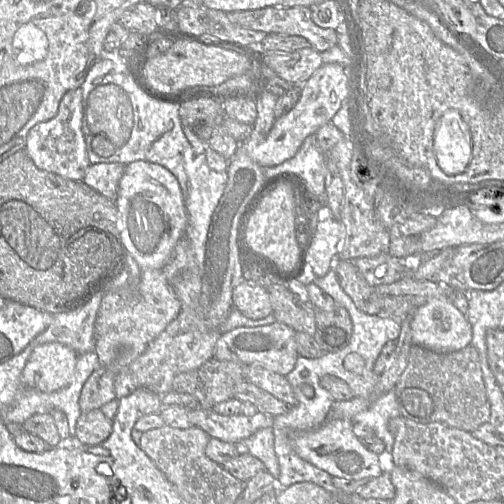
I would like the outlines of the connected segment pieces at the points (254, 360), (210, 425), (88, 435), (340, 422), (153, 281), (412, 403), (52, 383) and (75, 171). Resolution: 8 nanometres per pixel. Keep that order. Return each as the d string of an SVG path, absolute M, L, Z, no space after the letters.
M276 321L259 327L240 327L221 334L214 352L214 358L221 361L235 361L242 364L258 364L264 368L288 375L295 367L298 358L295 333L291 327Z
M187 409L193 426L201 428L211 438L224 442L240 444L263 428L272 428L274 417L258 411L254 416L243 414L225 416L213 409Z
M101 409L82 413L76 425L75 436L85 446L95 446L106 441L113 430L113 420L107 418Z
M329 419L314 430L296 434L292 448L303 460L326 471L332 477L348 480L372 479L381 475L378 455L367 450L353 433L349 419Z
M143 269L137 292L103 292L95 321L95 349L103 368L114 372L114 390L119 400L136 390L128 366L147 349L178 316L181 301L166 280L162 269Z
M471 344L446 354L412 345L406 369L395 384L394 390L400 414L420 424L442 422L471 433L490 419L490 403L479 354Z
M58 342L37 346L23 369L23 386L44 393L67 387L73 379L78 357L73 349Z
M79 87L63 95L54 118L40 122L30 129L25 150L37 168L69 180L83 181L90 161L82 131L82 119L82 89Z

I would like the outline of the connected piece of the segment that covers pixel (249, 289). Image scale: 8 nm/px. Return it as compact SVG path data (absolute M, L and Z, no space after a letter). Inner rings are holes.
M246 280L234 288L232 306L252 320L260 320L273 313L268 290Z

